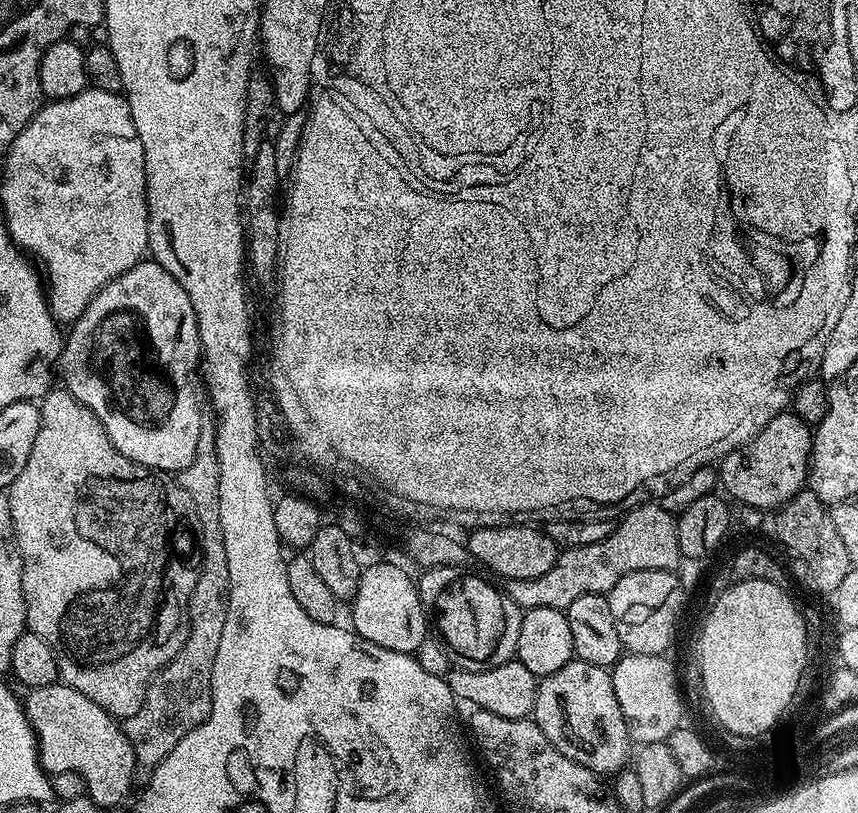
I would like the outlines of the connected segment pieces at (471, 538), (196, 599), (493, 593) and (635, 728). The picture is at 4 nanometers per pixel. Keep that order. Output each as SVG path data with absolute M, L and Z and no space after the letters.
M492 522L489 525L489 528L474 529L466 539L466 547L469 557L477 560L482 567L489 568L493 577L500 576L504 580L539 578L550 570L550 566L554 566L558 549L547 531L540 529L539 532L536 529L539 527L528 522Z
M202 426L198 434L198 450L194 462L178 473L180 485L190 494L196 507L202 537L202 567L200 577L188 603L188 637L179 656L164 667L156 679L148 685L138 714L127 717L122 724L122 734L130 742L141 769L151 770L182 742L190 730L208 719L212 709L212 667L218 654L218 638L224 625L224 610L228 599L228 567L226 547L221 547L222 522L218 518L218 482L220 467L216 446L212 440L212 428Z
M429 568L421 571L418 576L420 601L435 639L443 644L453 665L466 670L481 672L494 666L502 666L507 660L513 659L518 646L518 630L522 609L508 597L508 593L491 584L491 579L483 580L480 576L471 576L468 570L454 568Z
M624 654L610 669L614 695L618 697L618 706L622 706L622 718L626 718L628 739L633 745L665 743L671 732L681 727L681 681L667 658L664 654Z

